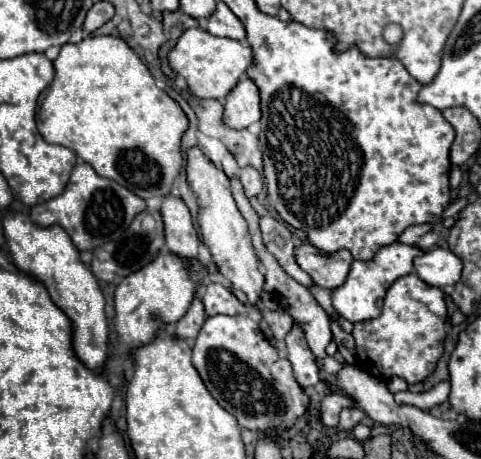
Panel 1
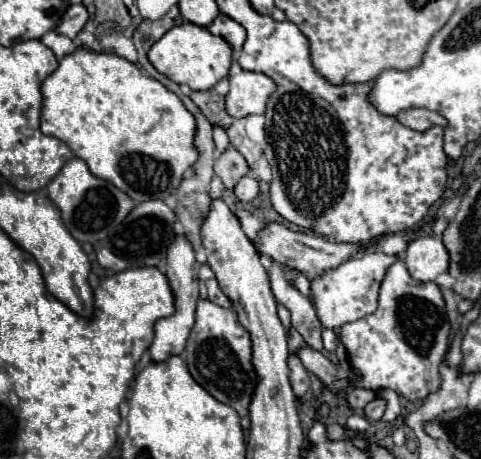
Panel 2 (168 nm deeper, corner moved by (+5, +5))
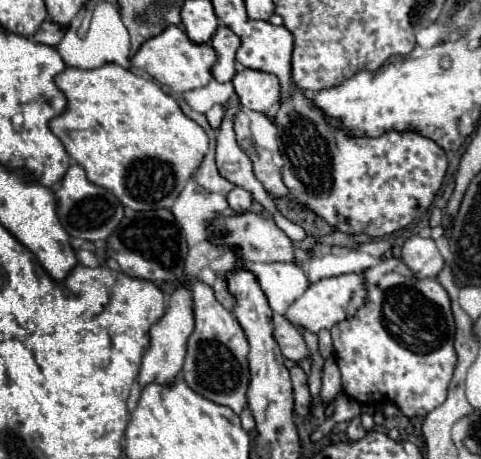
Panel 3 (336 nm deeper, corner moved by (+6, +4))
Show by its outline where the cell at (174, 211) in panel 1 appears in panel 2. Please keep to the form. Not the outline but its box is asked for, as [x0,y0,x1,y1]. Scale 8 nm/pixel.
[151,234,201,362]

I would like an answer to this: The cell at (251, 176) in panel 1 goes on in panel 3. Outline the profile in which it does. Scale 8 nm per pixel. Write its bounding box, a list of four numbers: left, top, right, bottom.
[226,187,252,213]

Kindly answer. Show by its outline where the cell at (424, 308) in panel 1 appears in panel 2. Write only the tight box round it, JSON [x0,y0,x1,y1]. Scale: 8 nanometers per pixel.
[341,260,449,400]

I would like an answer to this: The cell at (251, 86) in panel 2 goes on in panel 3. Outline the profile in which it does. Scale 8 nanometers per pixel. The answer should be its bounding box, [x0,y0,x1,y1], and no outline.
[232,69,280,113]

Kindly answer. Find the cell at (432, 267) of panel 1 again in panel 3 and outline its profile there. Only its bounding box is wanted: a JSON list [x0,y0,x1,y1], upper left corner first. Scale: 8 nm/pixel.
[402,235,444,279]

